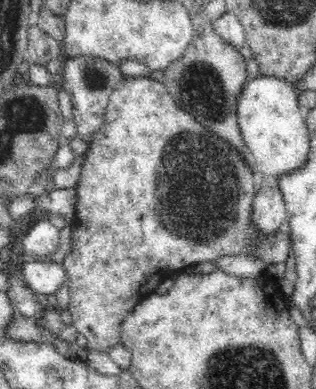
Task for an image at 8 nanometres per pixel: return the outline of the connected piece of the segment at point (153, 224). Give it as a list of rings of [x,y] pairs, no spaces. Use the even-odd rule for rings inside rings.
[[[124,77],[113,88],[105,122],[101,125],[97,134],[90,142],[90,147],[84,154],[84,161],[76,187],[77,218],[73,223],[73,244],[69,254],[62,260],[65,266],[66,286],[69,287],[70,301],[68,310],[72,314],[72,324],[79,334],[82,334],[88,343],[88,348],[93,351],[105,352],[121,343],[121,323],[125,315],[132,311],[141,299],[149,296],[149,292],[155,290],[155,285],[163,279],[170,277],[172,273],[179,270],[186,270],[201,262],[215,261],[221,256],[237,256],[239,254],[252,254],[260,256],[267,265],[284,264],[289,258],[289,251],[292,248],[288,235],[279,230],[275,235],[261,239],[261,233],[253,227],[251,214],[253,212],[253,201],[256,195],[254,188],[255,173],[253,165],[236,151],[229,152],[214,132],[207,132],[207,128],[199,126],[197,120],[188,112],[181,110],[175,99],[163,85],[162,81],[152,80],[150,77]]]

